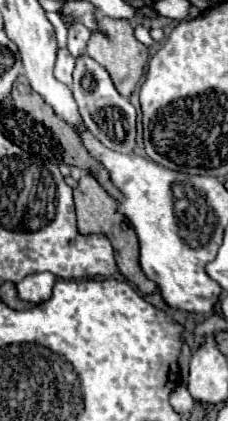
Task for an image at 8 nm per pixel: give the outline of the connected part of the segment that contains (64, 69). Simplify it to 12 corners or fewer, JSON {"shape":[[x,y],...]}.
{"shape":[[67,48],[57,52],[55,78],[73,84],[73,56]]}

